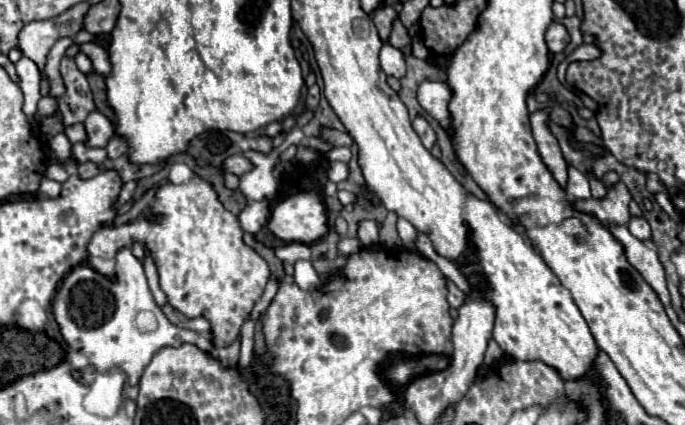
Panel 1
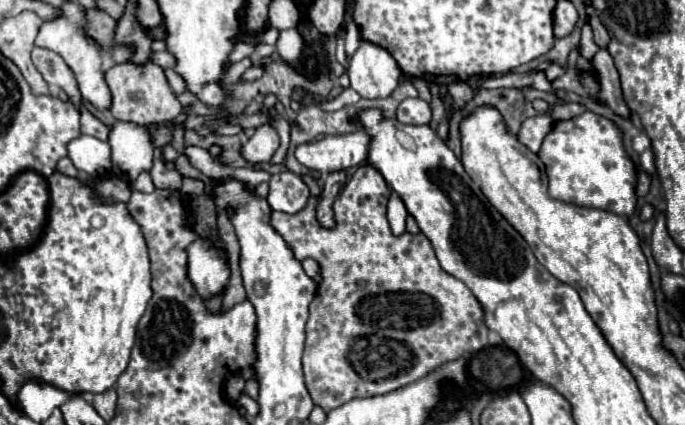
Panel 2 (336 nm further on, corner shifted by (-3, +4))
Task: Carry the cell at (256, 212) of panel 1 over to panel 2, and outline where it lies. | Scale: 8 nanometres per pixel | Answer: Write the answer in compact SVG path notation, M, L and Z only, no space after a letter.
M292 171L272 175L270 193L266 197L272 211L294 215L306 207L308 199L310 199L308 187L302 183L298 175L294 175Z

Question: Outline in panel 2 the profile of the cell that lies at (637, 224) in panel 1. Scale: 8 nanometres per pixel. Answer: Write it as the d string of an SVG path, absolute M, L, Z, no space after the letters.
M590 111L570 121L558 121L546 135L538 157L546 165L554 199L630 217L636 207L636 169L622 147L618 127Z

